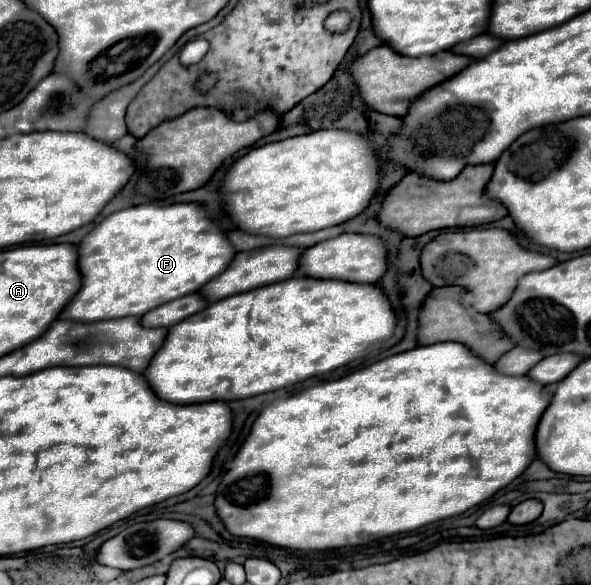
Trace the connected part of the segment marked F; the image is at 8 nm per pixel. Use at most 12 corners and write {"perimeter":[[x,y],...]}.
{"perimeter":[[199,203],[115,211],[61,319],[199,291],[235,247]]}

